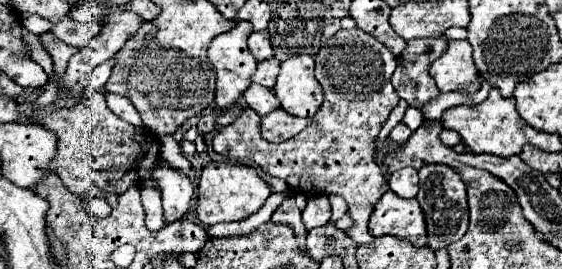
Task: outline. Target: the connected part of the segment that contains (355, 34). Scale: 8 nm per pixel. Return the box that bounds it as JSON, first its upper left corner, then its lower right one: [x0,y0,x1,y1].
[211,28,399,244]

